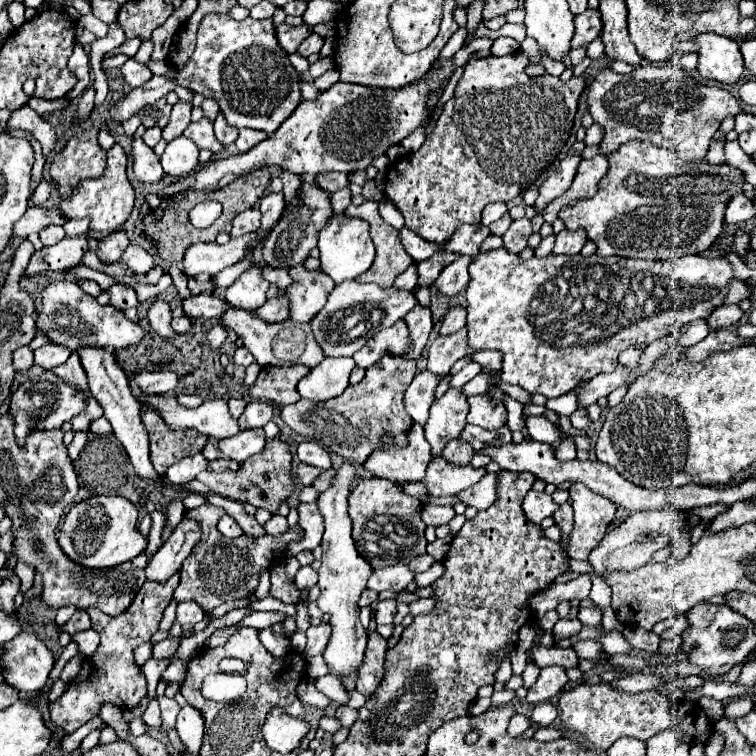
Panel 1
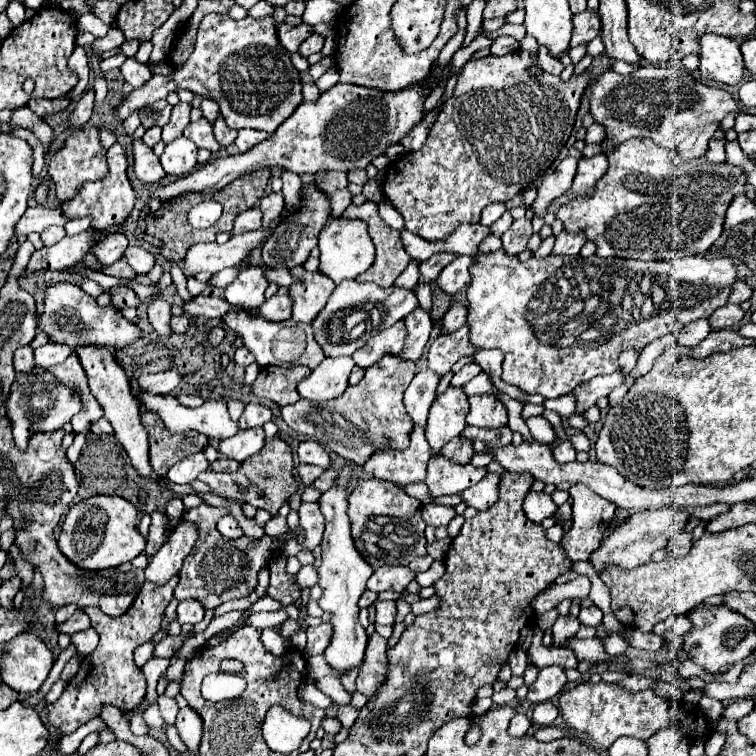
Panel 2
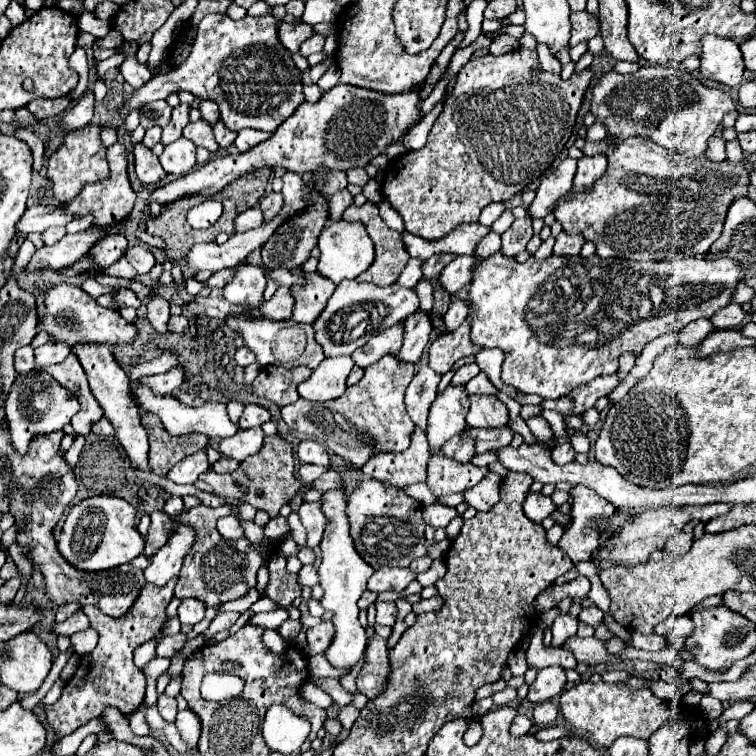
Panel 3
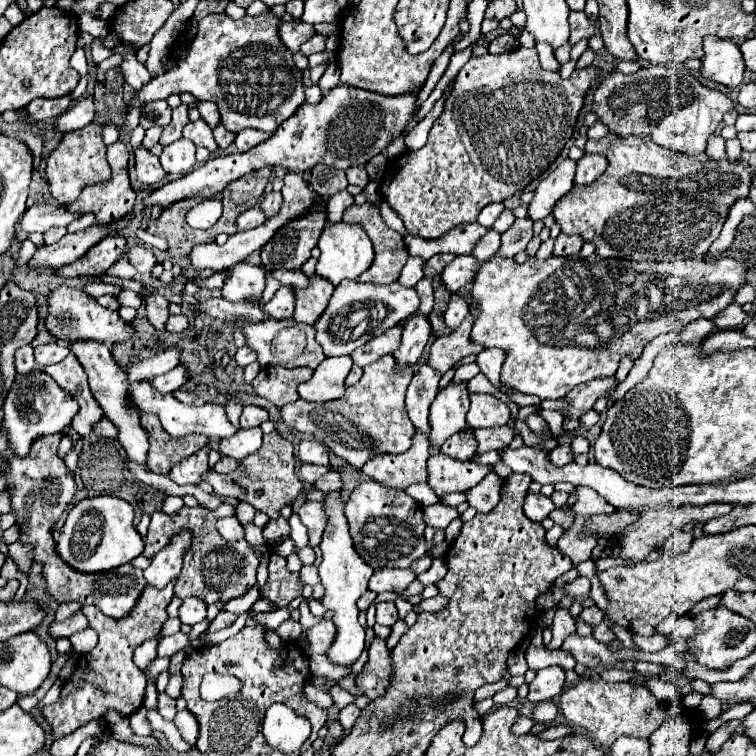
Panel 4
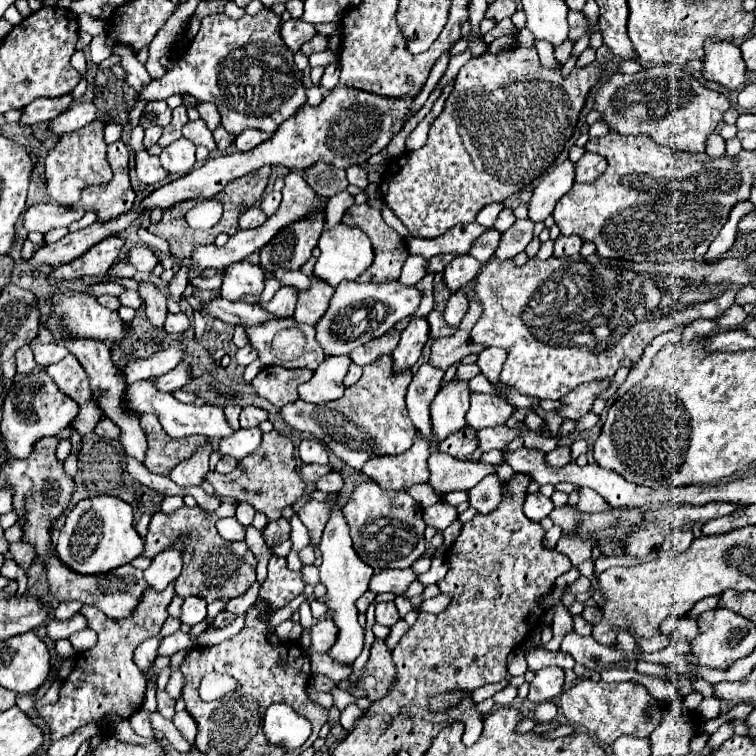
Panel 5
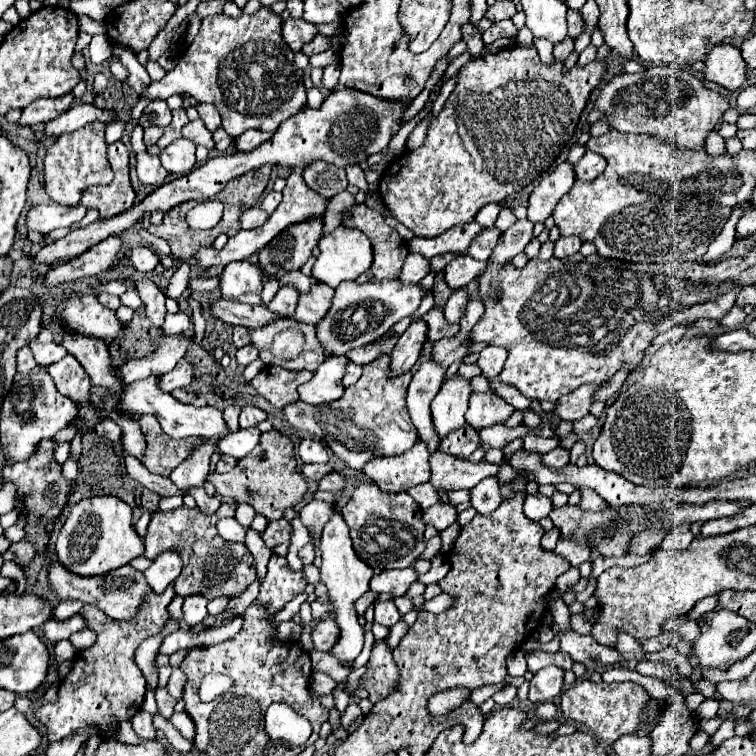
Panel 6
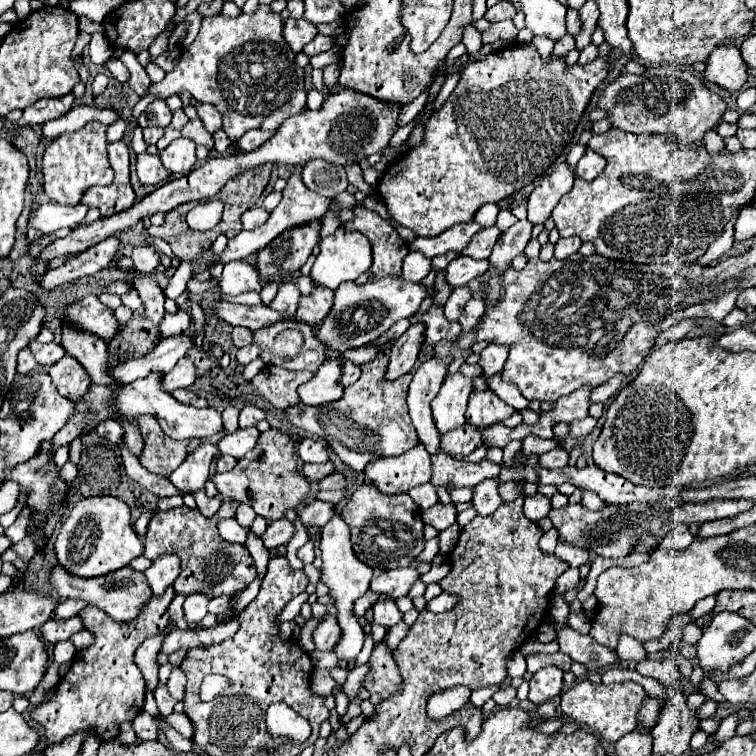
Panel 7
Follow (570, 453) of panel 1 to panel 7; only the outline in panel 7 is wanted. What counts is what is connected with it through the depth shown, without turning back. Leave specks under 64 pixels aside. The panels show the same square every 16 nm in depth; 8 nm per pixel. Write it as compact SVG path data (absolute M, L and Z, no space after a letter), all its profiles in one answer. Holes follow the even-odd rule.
M554 448L540 456L540 464L544 468L564 468L568 464L568 450L566 448Z

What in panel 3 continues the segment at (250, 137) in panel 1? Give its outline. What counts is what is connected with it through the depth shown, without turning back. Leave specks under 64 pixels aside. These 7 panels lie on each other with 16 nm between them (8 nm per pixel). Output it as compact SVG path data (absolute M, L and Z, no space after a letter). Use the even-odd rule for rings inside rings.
M240 130L238 138L236 138L236 146L240 152L248 152L252 146L264 142L266 138L270 138L268 132L260 132L260 130Z

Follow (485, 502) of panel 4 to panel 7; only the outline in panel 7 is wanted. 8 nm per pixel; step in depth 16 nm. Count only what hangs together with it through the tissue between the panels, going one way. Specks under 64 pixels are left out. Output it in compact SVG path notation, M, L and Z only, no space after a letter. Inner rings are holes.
M486 479L474 488L472 504L480 516L488 516L500 506L502 498L500 498L498 486L498 479Z

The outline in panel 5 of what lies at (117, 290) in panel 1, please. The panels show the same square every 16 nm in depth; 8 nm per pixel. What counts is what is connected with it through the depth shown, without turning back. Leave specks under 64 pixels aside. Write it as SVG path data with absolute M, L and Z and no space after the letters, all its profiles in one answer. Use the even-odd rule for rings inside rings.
M124 290L124 292L118 296L118 300L120 300L122 306L130 306L130 308L134 308L134 310L138 310L138 308L142 306L142 300L140 300L138 292L134 292L134 290Z

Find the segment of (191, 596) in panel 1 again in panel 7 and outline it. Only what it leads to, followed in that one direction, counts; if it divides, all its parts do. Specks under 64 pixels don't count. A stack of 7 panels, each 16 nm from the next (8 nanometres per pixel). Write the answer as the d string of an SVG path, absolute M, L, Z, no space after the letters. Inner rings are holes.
M223 502L212 518L200 514L198 508L174 508L170 512L154 512L148 534L144 538L144 556L148 560L156 560L164 552L176 552L182 560L182 572L174 582L176 594L190 596L192 592L204 592L208 598L216 596L238 596L248 588L248 584L256 578L256 564L244 544L230 544L220 538L216 530L218 519L235 517L240 503Z

